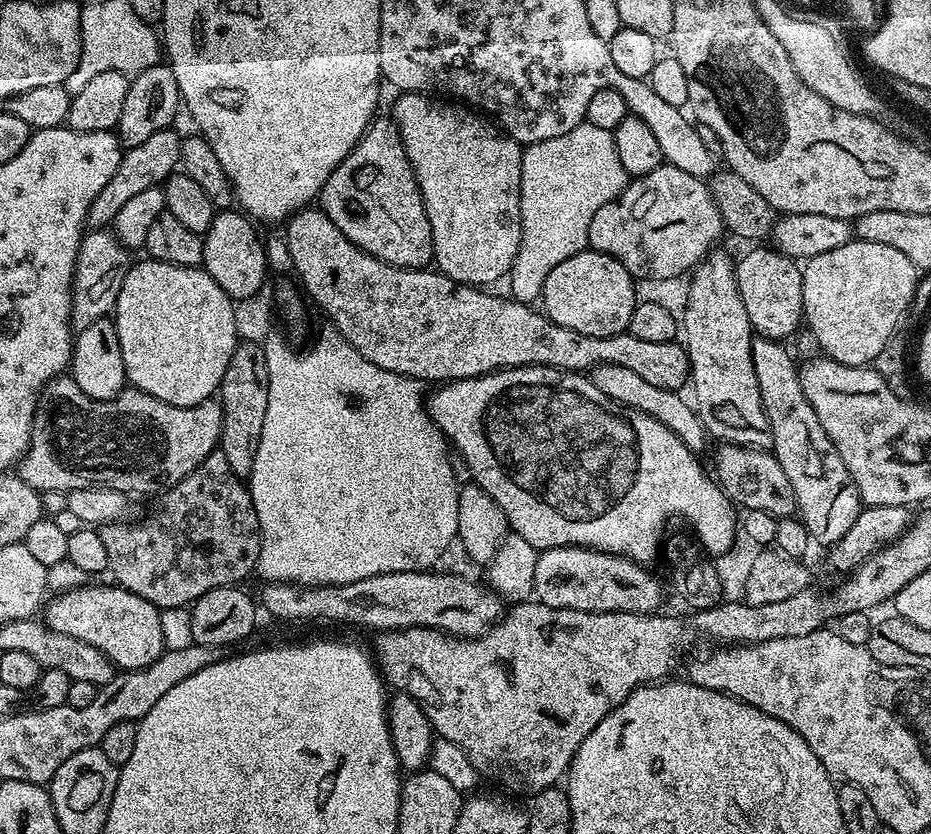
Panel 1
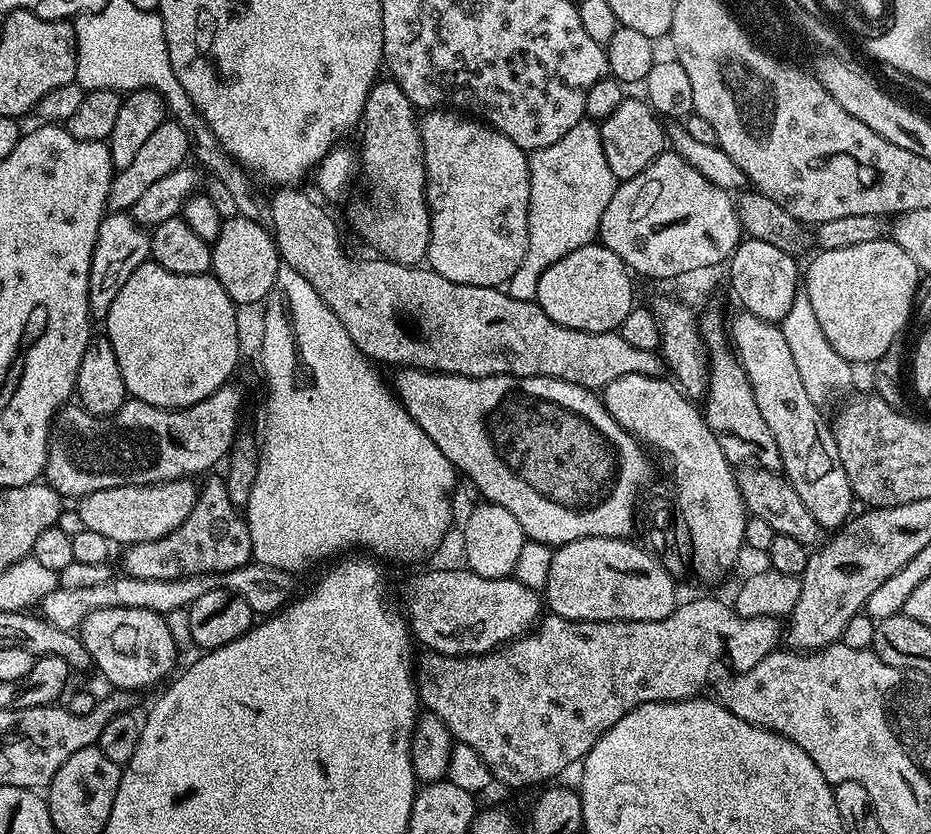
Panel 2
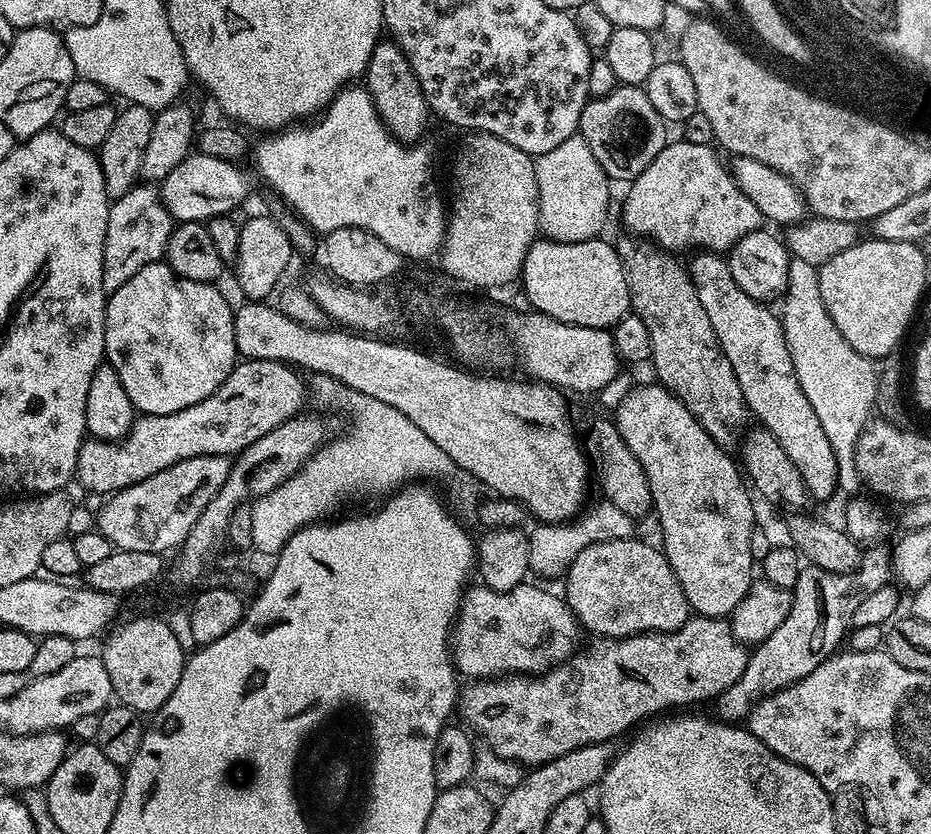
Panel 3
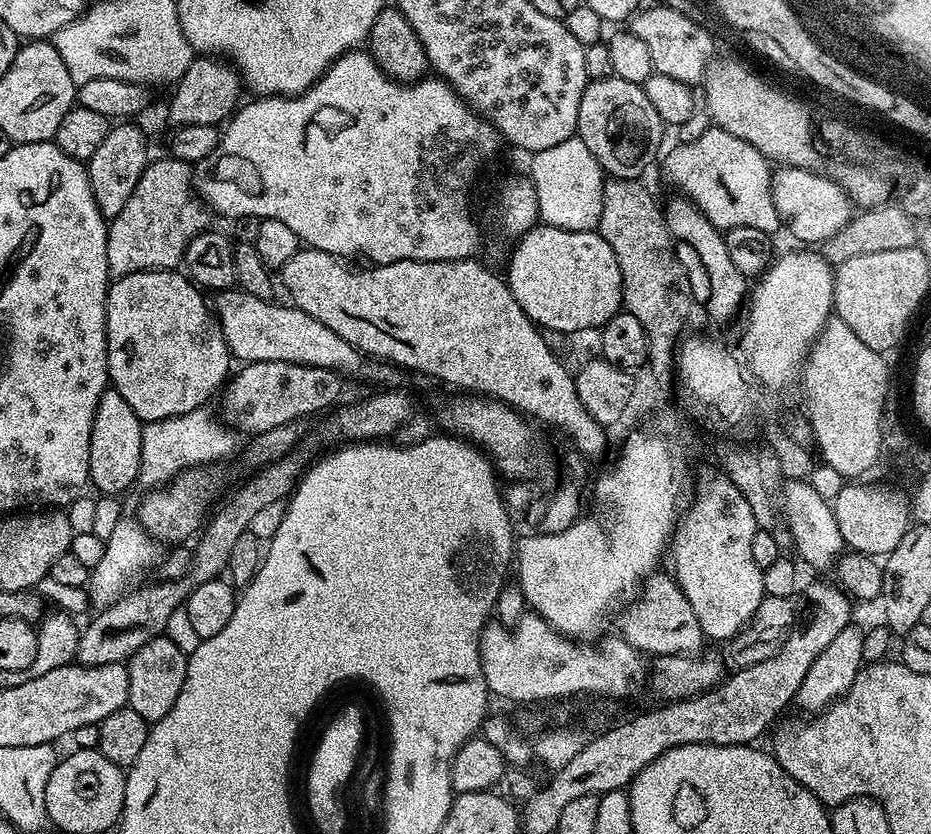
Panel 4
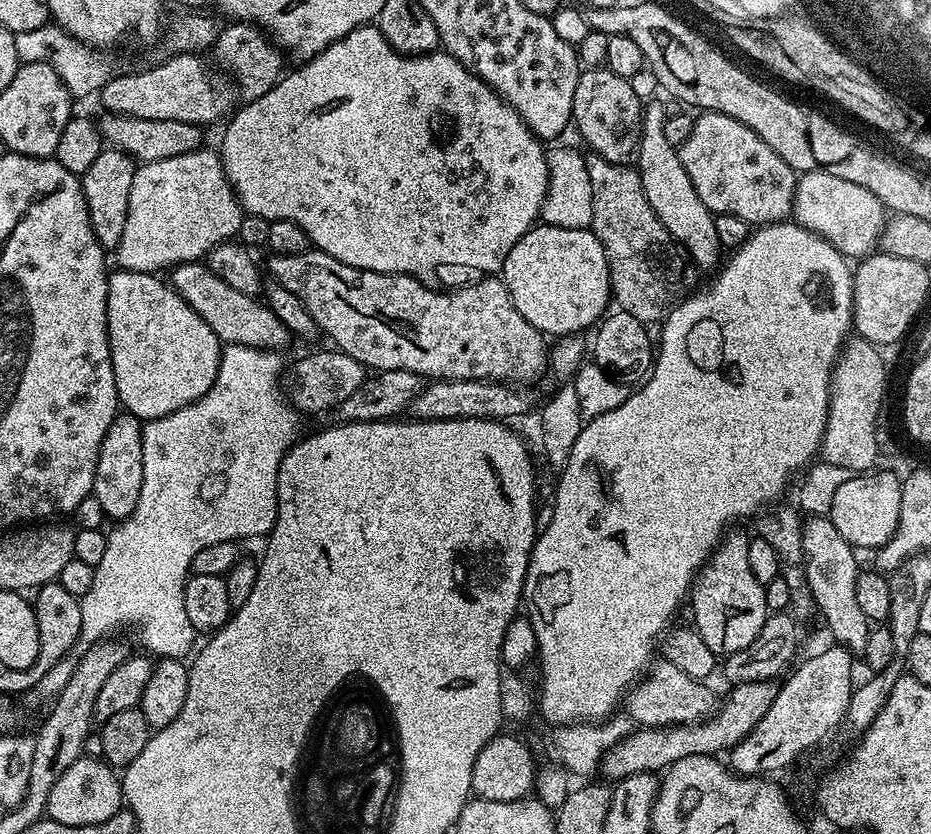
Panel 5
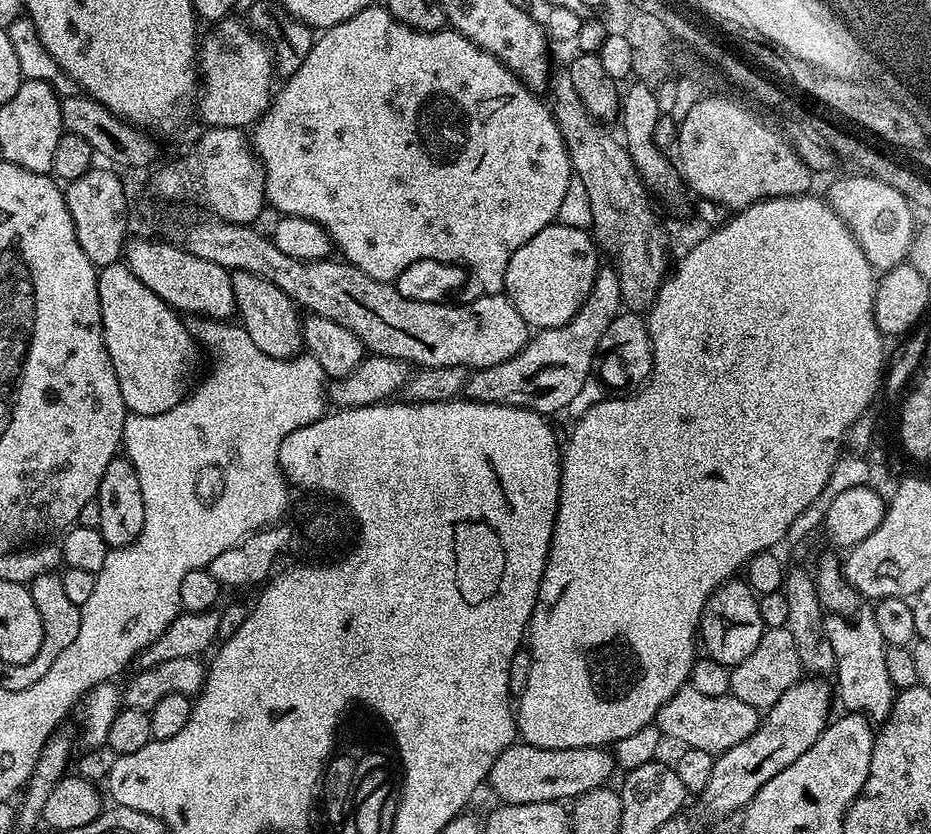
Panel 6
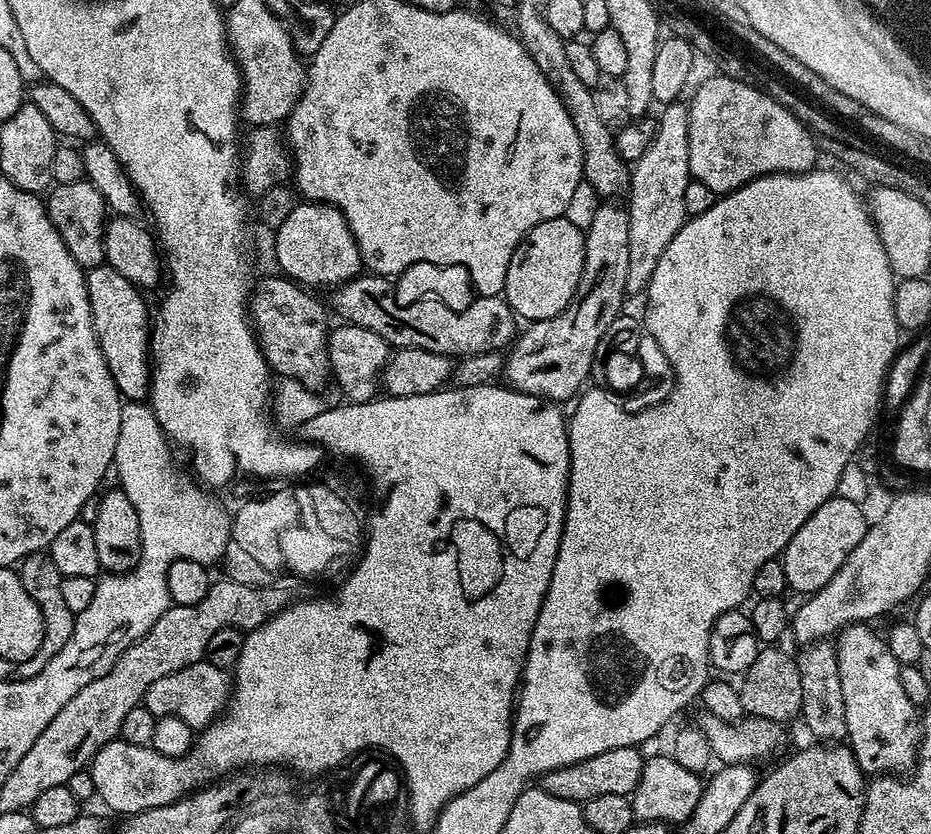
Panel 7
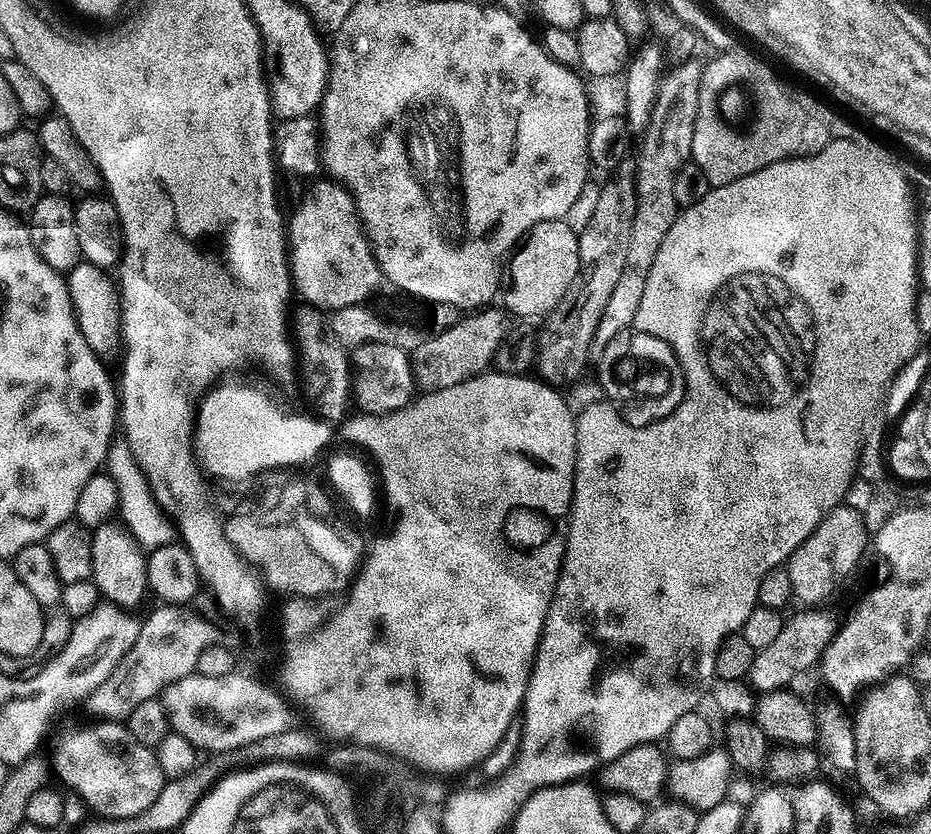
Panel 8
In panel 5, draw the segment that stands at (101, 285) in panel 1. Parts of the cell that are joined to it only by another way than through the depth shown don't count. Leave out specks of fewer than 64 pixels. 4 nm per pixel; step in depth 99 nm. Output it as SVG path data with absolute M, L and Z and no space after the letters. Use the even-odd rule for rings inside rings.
M201 146L190 154L178 154L178 158L162 158L162 162L150 162L149 164L140 164L134 174L134 182L130 185L130 206L126 214L126 227L122 229L122 238L118 242L118 246L114 250L114 256L121 269L125 272L151 272L153 274L163 273L165 270L171 270L178 264L190 264L200 262L207 257L208 251L214 246L231 241L232 236L240 228L240 223L246 220L246 213L240 206L239 200L236 199L236 189L232 187L232 183L226 178L224 173L224 163L220 160L219 151L208 149L208 146Z

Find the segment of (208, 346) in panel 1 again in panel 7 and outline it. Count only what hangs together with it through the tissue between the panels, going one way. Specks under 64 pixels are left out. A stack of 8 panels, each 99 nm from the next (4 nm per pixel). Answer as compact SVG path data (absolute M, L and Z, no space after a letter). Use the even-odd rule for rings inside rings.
M107 262L86 272L90 314L98 346L114 374L121 397L128 402L140 402L150 392L150 308L144 305L145 293L131 284Z

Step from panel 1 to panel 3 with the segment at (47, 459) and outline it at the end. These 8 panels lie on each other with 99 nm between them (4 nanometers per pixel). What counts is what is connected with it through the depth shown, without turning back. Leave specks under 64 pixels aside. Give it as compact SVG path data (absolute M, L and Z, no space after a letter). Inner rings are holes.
M241 359L232 373L210 394L210 398L202 398L194 406L186 406L186 410L178 410L174 414L158 414L157 416L137 415L132 429L118 441L85 439L84 445L78 450L75 483L81 484L88 492L104 492L111 494L129 488L131 484L150 478L150 474L158 474L158 470L166 470L166 466L174 466L186 458L199 456L235 457L244 452L246 446L258 442L262 434L270 434L282 422L292 416L301 415L304 404L304 380L301 373L293 365L283 364L281 360L250 360Z

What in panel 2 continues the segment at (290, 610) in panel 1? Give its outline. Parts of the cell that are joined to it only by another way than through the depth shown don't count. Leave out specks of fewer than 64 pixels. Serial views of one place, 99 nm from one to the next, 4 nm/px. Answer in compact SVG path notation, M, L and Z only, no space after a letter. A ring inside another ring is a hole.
M255 562L246 563L238 570L178 578L177 580L146 580L120 574L102 586L86 586L86 590L66 590L56 587L40 600L38 612L45 620L49 620L63 632L71 632L79 629L88 617L102 608L137 608L167 614L179 608L188 609L195 600L202 598L202 594L210 594L210 590L224 588L247 602L253 613L267 618L279 612L293 599L292 580L294 580L293 573ZM467 566L436 568L433 572L420 572L405 582L402 612L411 635L419 643L421 640L425 649L441 656L483 656L485 652L495 652L500 645L510 644L525 632L531 632L541 619L542 600L537 589L522 586L515 578L495 580L480 577Z

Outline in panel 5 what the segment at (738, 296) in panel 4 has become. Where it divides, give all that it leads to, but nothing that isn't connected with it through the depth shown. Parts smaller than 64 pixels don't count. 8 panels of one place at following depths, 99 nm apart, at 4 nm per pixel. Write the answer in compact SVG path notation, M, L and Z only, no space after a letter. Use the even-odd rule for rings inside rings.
M648 102L643 105L640 121L640 151L637 152L634 161L634 167L642 178L642 190L646 190L646 202L650 202L662 226L666 226L668 233L687 253L690 260L692 255L692 260L698 267L715 269L722 260L716 216L706 206L706 202L698 198L698 190L694 182L690 182L690 174L686 174L686 166L682 166L678 148L670 145L666 138L664 125L666 111L664 112L662 105L654 103Z

